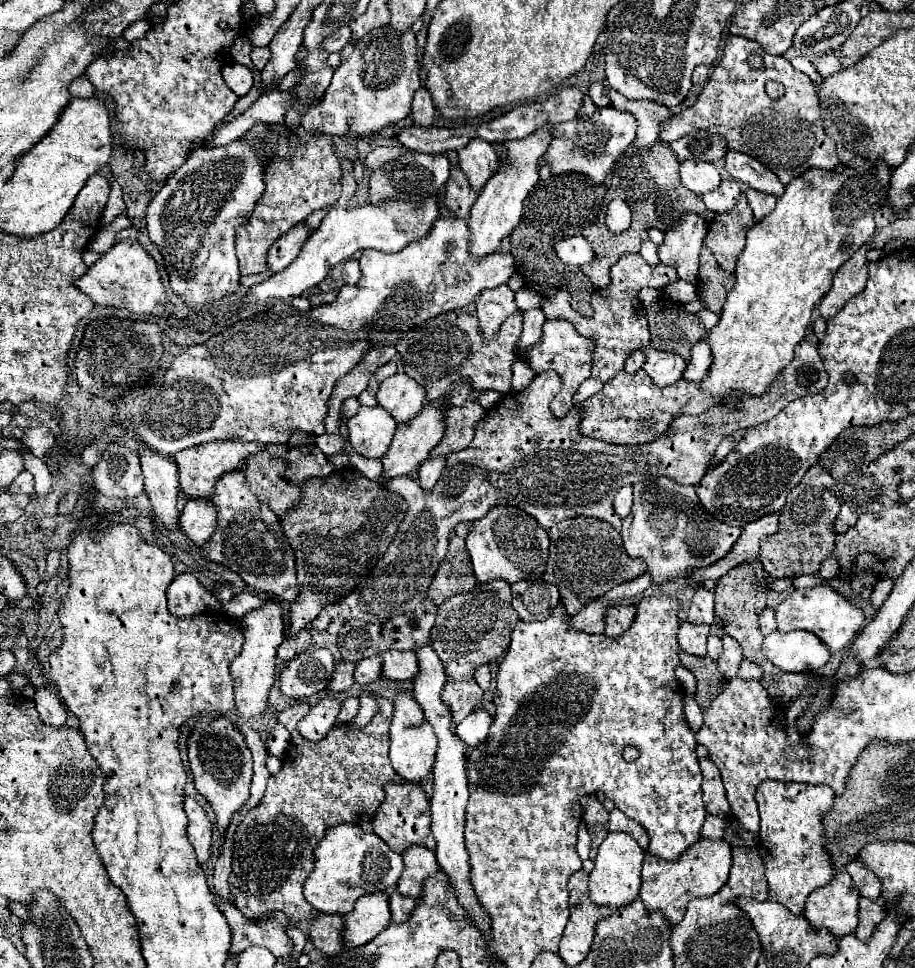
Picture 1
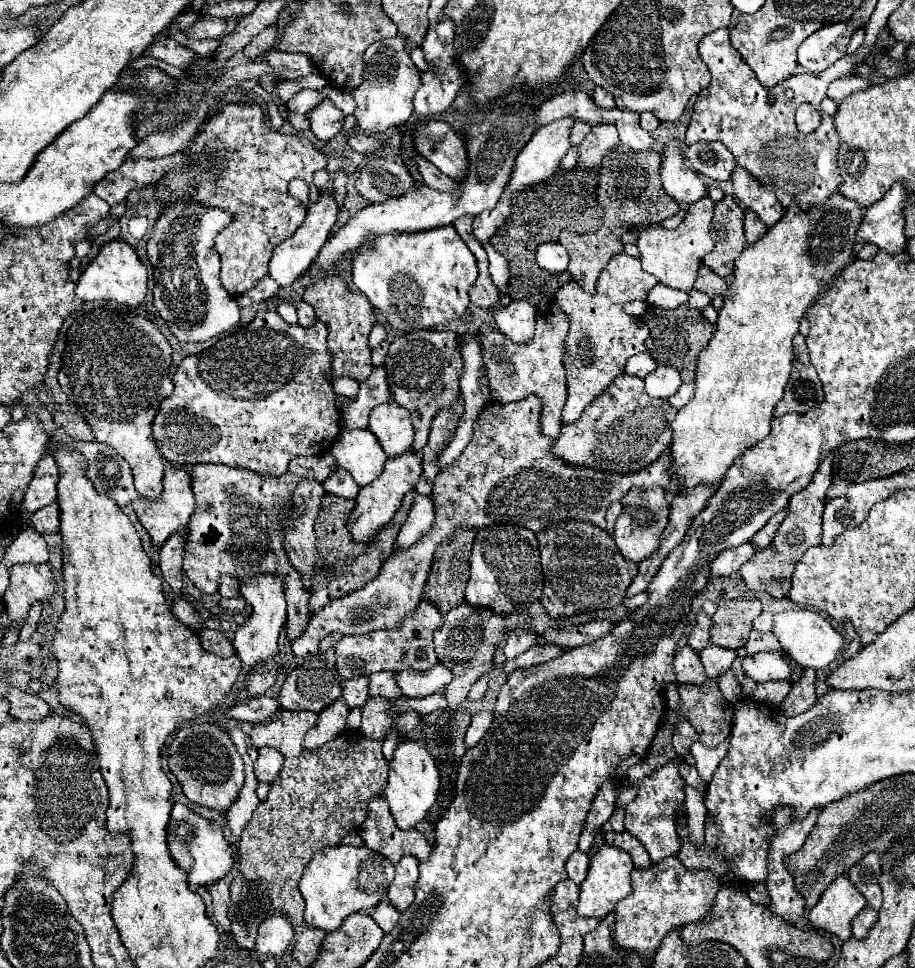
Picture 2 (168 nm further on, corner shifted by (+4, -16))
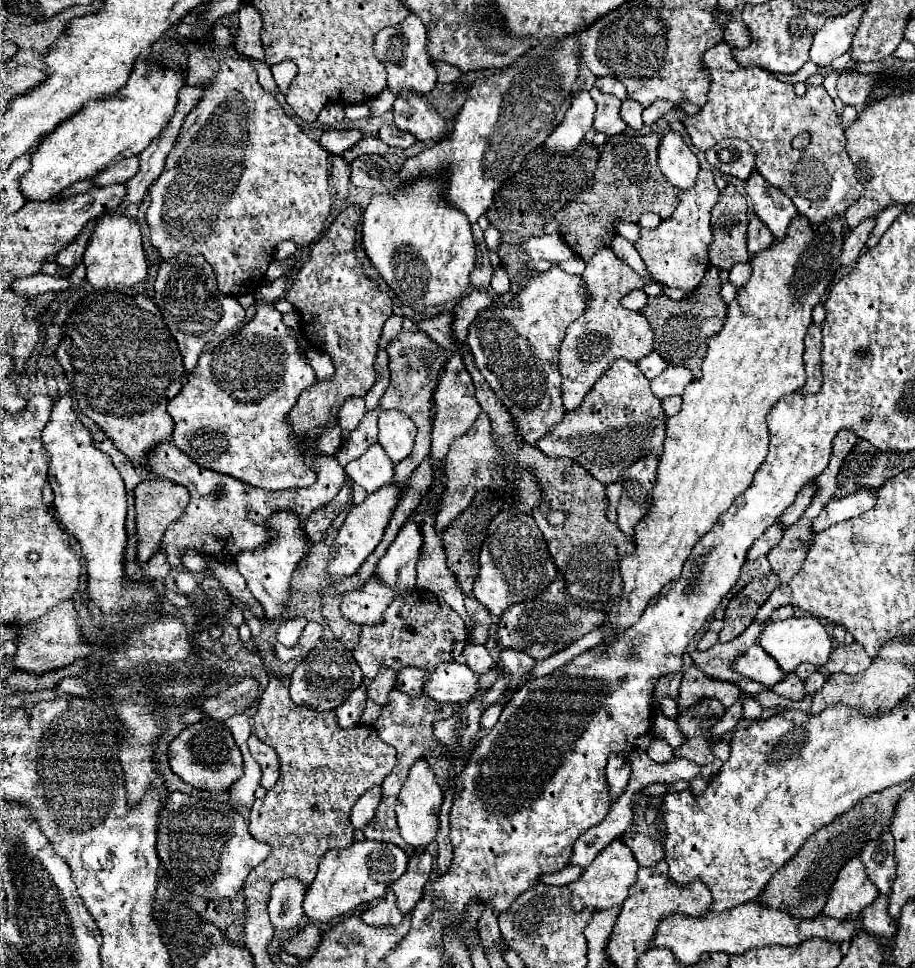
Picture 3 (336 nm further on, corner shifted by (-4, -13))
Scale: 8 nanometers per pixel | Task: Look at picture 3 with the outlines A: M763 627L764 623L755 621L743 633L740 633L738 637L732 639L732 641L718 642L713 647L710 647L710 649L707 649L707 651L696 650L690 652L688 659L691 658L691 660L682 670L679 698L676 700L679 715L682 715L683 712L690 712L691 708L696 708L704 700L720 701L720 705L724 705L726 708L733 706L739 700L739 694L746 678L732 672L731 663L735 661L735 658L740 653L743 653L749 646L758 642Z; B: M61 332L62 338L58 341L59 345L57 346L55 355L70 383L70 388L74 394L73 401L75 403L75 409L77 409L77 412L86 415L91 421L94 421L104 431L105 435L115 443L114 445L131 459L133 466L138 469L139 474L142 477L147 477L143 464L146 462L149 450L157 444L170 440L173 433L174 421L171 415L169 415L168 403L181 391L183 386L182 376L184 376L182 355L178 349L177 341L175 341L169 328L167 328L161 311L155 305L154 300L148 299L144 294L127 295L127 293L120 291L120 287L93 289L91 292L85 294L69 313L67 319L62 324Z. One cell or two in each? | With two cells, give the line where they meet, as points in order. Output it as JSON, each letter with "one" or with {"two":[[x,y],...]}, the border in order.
{"A":{"two":[[690,663],[696,665],[708,676],[718,680],[734,682],[740,688]]},"B":"one"}

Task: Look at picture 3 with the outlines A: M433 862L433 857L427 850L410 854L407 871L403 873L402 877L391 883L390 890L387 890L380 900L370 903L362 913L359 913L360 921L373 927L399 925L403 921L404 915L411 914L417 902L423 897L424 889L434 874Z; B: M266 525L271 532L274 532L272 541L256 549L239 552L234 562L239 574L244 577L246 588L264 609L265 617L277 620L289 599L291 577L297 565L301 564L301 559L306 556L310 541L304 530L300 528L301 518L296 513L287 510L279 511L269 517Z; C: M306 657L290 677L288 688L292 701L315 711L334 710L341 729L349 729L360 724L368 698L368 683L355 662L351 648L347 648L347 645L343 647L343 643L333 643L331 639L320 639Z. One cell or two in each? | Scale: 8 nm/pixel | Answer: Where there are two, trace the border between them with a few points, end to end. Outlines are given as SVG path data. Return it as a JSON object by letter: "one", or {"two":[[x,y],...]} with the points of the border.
{"A":{"two":[[389,890],[394,894],[396,907],[403,916]]},"B":"one","C":{"two":[[364,681],[341,704],[333,709]]}}

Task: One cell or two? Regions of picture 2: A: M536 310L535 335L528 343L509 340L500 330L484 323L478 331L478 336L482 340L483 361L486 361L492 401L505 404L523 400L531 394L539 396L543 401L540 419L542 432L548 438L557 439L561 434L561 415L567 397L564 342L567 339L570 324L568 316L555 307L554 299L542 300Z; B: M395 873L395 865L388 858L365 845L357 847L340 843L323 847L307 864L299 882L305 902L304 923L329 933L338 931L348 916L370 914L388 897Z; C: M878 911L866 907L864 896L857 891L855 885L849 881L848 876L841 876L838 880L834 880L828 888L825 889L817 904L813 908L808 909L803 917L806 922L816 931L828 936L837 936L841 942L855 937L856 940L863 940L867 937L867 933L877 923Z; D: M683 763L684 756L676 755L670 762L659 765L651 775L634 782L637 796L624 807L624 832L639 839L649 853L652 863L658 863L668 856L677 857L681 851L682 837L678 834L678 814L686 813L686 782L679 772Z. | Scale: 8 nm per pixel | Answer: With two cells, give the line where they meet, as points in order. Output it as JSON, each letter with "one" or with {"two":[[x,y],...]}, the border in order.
{"A":"one","B":"one","C":{"two":[[865,906],[852,920],[852,936]]},"D":"one"}

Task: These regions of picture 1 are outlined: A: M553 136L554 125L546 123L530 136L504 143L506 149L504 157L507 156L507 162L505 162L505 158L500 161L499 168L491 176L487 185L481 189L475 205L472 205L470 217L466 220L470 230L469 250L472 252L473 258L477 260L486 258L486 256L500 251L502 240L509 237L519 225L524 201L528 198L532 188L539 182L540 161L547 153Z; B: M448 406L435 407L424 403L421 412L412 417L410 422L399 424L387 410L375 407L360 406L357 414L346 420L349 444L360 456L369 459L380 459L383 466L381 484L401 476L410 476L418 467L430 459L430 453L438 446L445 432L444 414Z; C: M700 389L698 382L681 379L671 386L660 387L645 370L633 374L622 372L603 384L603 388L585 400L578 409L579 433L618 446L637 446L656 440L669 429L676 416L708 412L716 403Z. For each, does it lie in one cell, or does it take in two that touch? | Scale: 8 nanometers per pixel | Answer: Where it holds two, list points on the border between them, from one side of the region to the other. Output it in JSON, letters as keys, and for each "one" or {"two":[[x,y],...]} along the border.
{"A":"one","B":{"two":[[397,425],[390,444],[380,459]]},"C":"one"}

